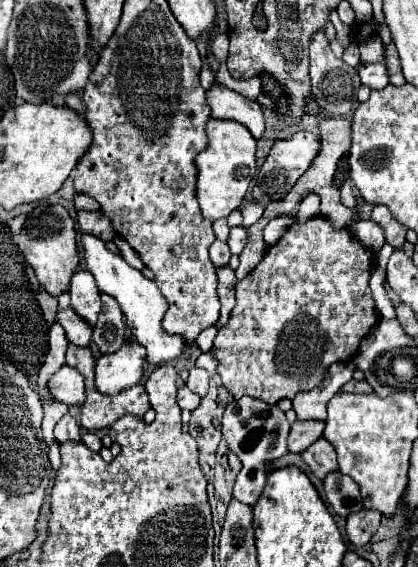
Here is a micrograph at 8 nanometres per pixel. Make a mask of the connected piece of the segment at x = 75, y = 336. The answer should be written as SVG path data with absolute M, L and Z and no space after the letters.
M64 308L56 312L56 322L64 328L66 338L70 344L74 346L88 346L92 340L92 328L86 326L86 322L82 322L78 318L78 314L74 314L74 310Z

